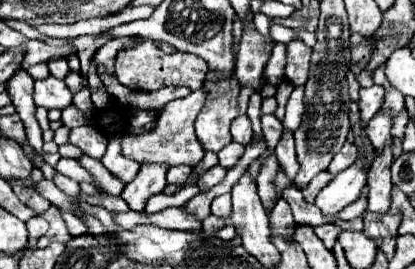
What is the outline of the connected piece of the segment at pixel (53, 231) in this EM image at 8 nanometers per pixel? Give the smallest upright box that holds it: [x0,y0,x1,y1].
[40,206,70,248]

